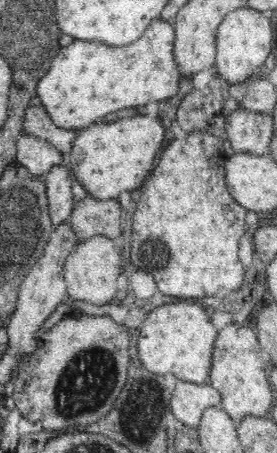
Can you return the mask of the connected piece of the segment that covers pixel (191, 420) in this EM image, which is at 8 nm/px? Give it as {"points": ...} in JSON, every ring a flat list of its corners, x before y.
{"points":[[178,380,170,398,170,410,179,425,194,429,208,407,221,407,221,394,210,384]]}

